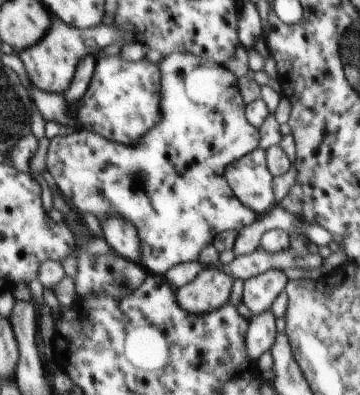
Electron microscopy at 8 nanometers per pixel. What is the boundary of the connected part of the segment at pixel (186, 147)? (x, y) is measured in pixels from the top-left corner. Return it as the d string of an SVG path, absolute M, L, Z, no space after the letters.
M176 52L165 55L160 62L157 62L160 68L160 124L156 124L154 128L150 128L146 134L140 136L140 140L136 144L116 144L106 140L100 134L90 131L74 131L72 134L50 135L50 144L47 150L46 172L47 176L54 180L56 190L61 193L63 198L70 204L72 209L79 215L92 214L98 220L106 220L110 216L120 216L128 222L132 222L136 226L136 230L140 239L140 262L148 274L164 277L166 272L180 264L181 262L198 261L201 251L214 242L216 236L222 231L237 230L250 226L257 218L257 214L252 212L241 200L236 198L232 188L226 178L224 178L224 168L228 164L232 164L235 160L240 160L246 154L250 154L256 150L260 144L259 128L252 126L246 118L246 102L238 90L238 77L232 74L225 65L210 62L202 56L196 56L192 53Z

